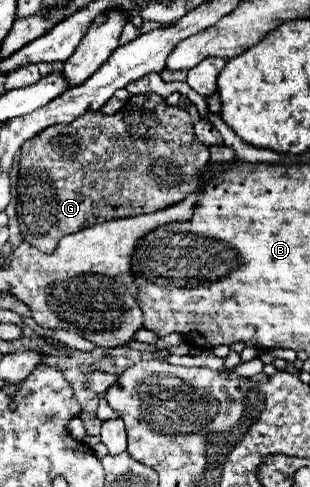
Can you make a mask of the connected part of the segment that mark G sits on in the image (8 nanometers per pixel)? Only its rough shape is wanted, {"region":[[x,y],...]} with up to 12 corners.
{"region":[[137,96],[21,148],[23,240],[173,206],[209,148]]}

